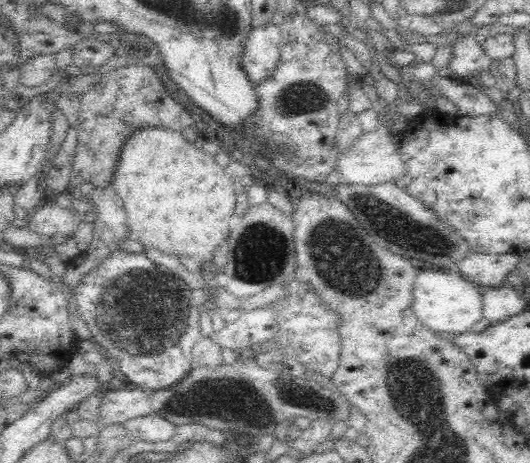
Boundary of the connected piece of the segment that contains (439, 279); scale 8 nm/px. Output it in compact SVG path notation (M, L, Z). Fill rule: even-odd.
M425 269L416 276L411 310L428 330L444 332L451 336L470 330L483 317L481 294L476 284L462 275L450 274L441 269Z

